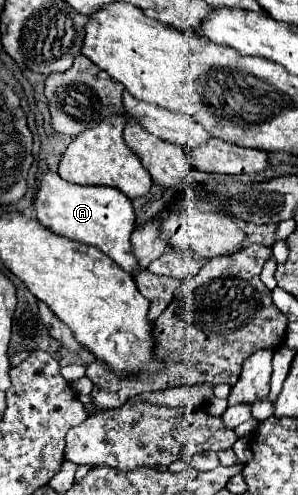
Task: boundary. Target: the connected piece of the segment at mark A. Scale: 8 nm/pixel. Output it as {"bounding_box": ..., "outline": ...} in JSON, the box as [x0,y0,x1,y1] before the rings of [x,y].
{"bounding_box":[33,171,139,273],"outline":[[[47,171],[43,173],[35,201],[33,201],[35,217],[41,225],[51,229],[53,233],[59,233],[63,237],[69,237],[79,243],[95,245],[105,255],[109,255],[123,271],[135,273],[139,271],[137,261],[131,253],[129,235],[135,227],[135,213],[131,207],[131,199],[123,195],[117,189],[111,187],[97,187],[97,185],[75,185],[61,179],[57,173]]]}

